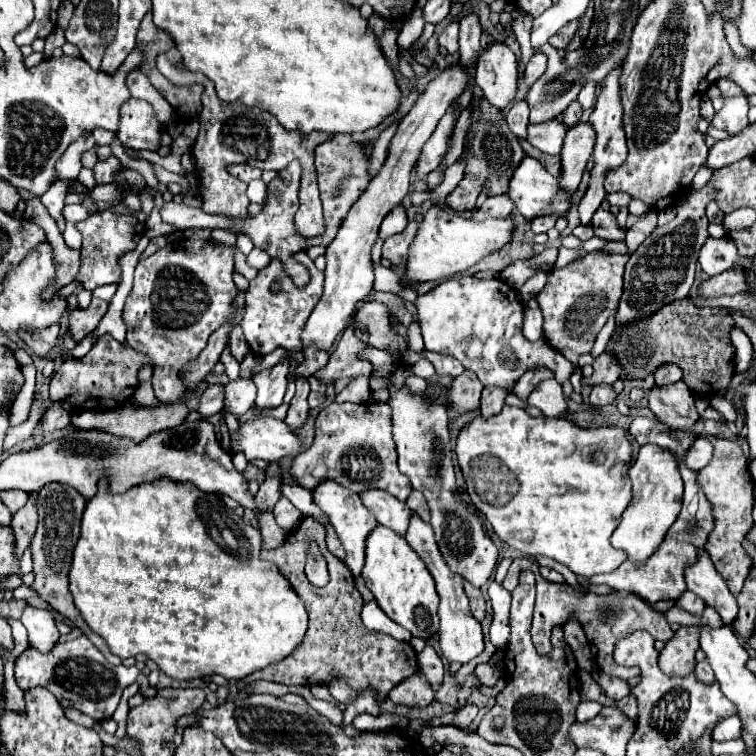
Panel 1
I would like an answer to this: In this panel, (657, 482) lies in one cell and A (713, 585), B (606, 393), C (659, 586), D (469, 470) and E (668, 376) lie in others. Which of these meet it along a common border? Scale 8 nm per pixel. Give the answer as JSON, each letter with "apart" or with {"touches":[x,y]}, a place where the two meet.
{"A":"apart","B":"apart","C":{"touches":[670,525]},"D":{"touches":[621,518]},"E":"apart"}

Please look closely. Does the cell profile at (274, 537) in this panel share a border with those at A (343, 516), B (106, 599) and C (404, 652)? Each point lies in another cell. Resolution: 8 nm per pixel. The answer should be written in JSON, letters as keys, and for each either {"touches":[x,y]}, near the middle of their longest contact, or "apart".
{"A":"apart","B":{"touches":[261,539]},"C":{"touches":[277,546]}}

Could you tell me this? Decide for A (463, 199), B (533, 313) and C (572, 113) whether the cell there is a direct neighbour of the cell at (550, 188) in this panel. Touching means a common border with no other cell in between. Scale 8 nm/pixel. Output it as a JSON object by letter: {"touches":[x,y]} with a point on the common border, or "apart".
{"A":{"touches":[512,174]},"B":"apart","C":"apart"}

